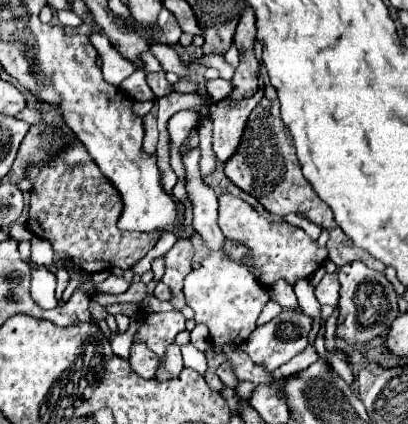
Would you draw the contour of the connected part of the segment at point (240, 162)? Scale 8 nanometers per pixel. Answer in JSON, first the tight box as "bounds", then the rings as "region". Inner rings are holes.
{"bounds":[222,99,354,267],"region":[[[262,99],[252,109],[252,113],[246,121],[246,127],[242,133],[242,143],[238,145],[238,151],[222,167],[224,167],[226,177],[236,187],[240,187],[244,193],[252,195],[254,199],[258,199],[272,215],[286,217],[288,213],[306,213],[306,217],[312,223],[328,229],[330,261],[334,261],[338,267],[352,261],[352,259],[332,259],[332,257],[340,257],[344,253],[342,247],[348,247],[350,251],[354,247],[352,247],[350,239],[346,239],[346,235],[342,233],[338,223],[334,223],[334,215],[332,215],[330,207],[326,207],[326,203],[322,203],[322,199],[318,199],[318,195],[314,195],[310,183],[306,183],[306,177],[302,175],[302,167],[300,167],[296,151],[294,151],[292,135],[280,119],[280,103],[278,101]]]}

